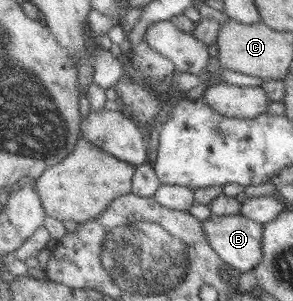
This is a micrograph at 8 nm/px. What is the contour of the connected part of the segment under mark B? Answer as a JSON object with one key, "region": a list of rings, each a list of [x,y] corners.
{"region":[[[239,213],[228,216],[210,214],[201,222],[201,227],[209,247],[229,267],[242,273],[259,265],[261,261],[261,223],[251,221]]]}

